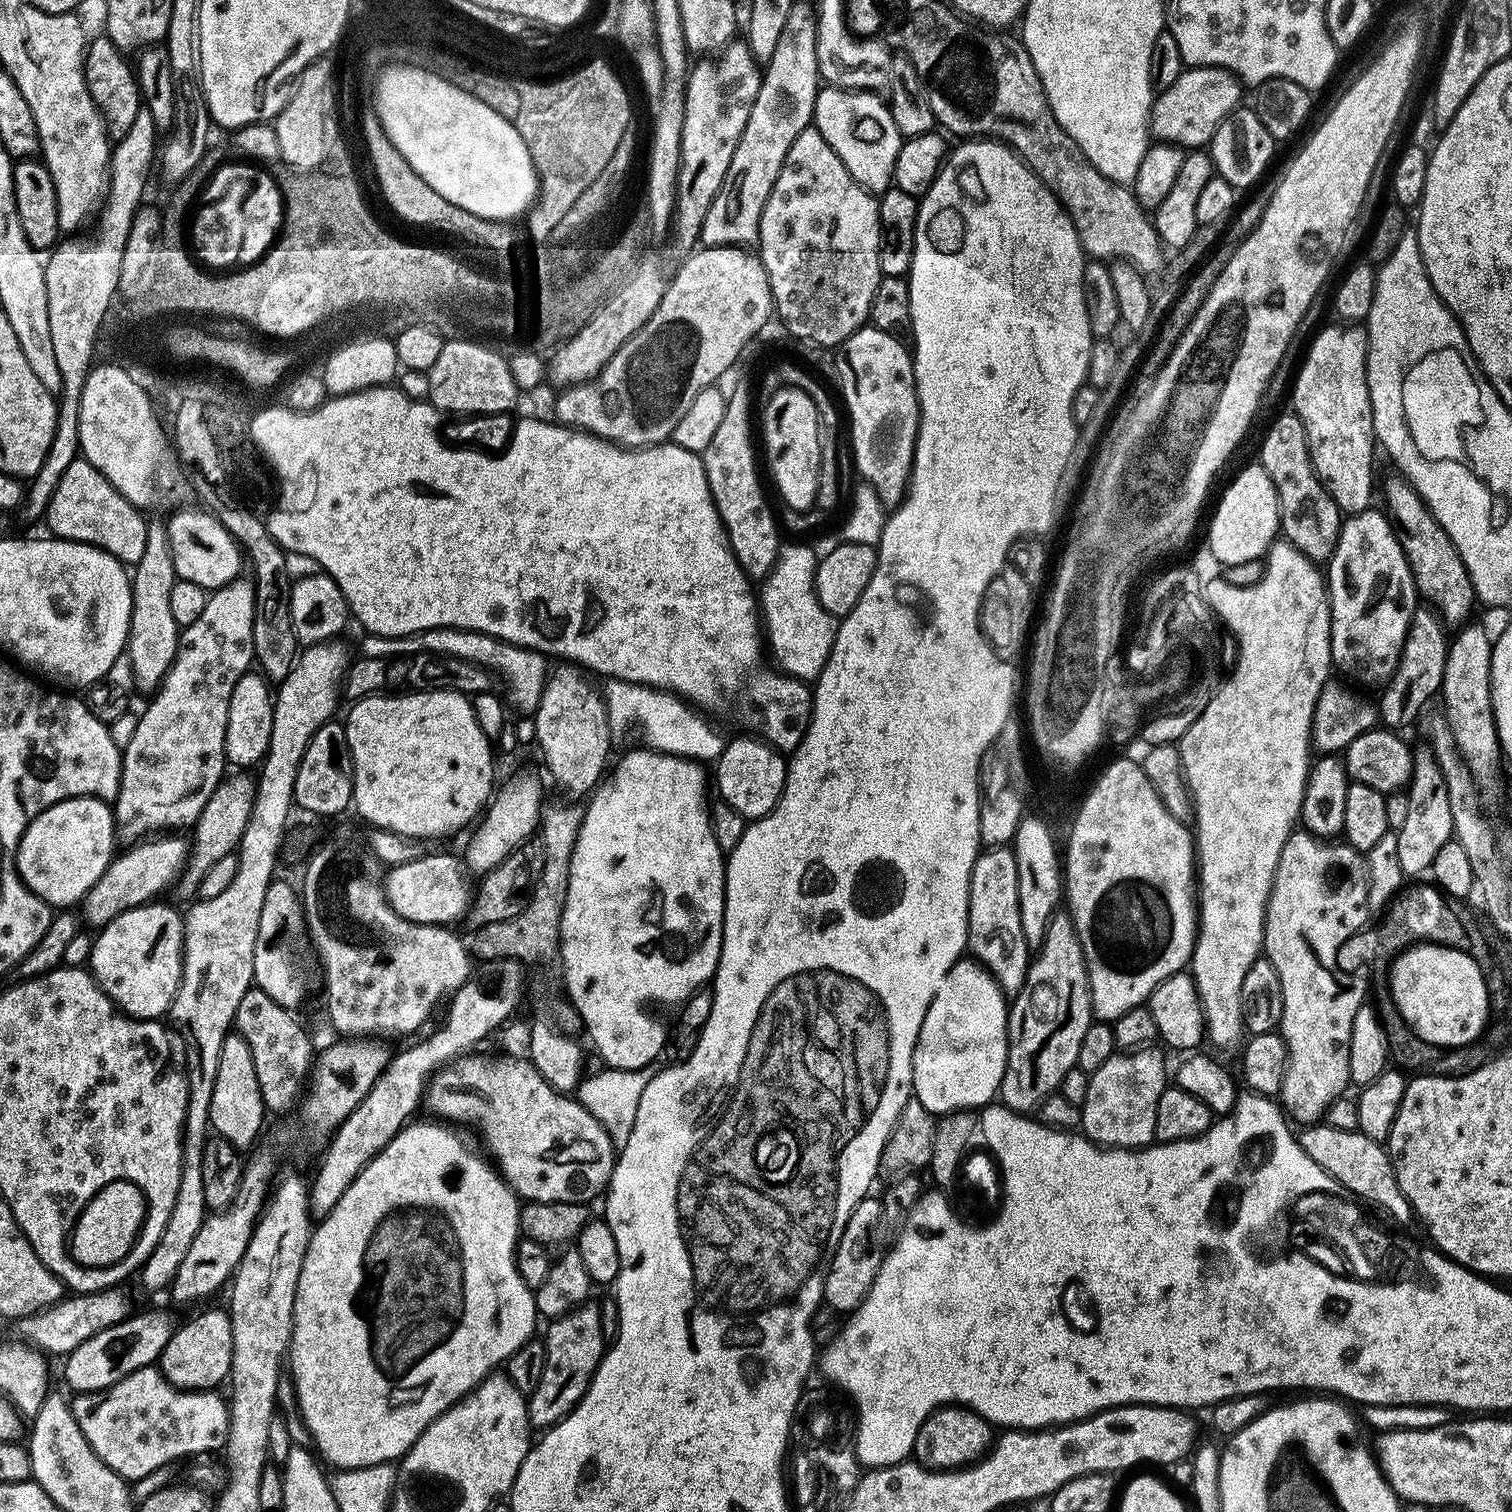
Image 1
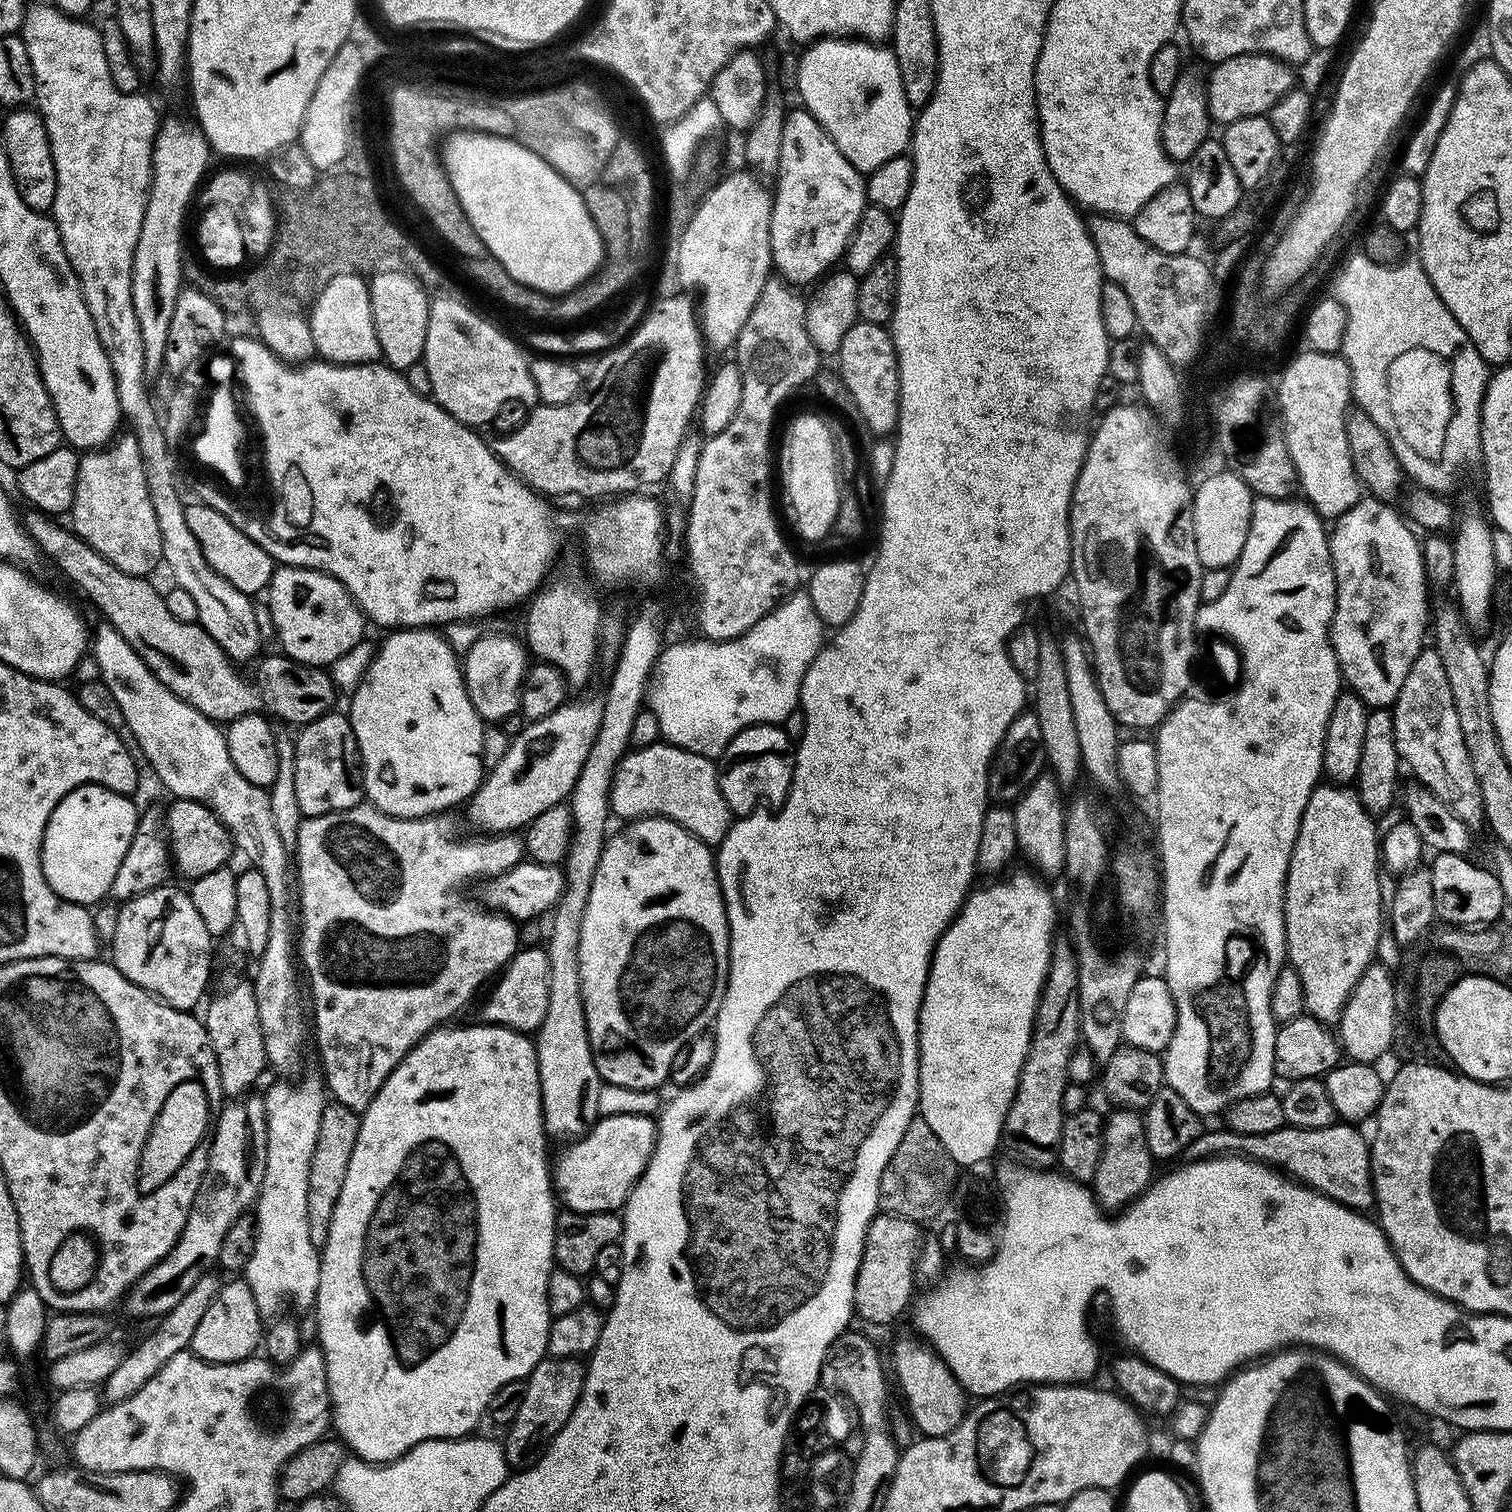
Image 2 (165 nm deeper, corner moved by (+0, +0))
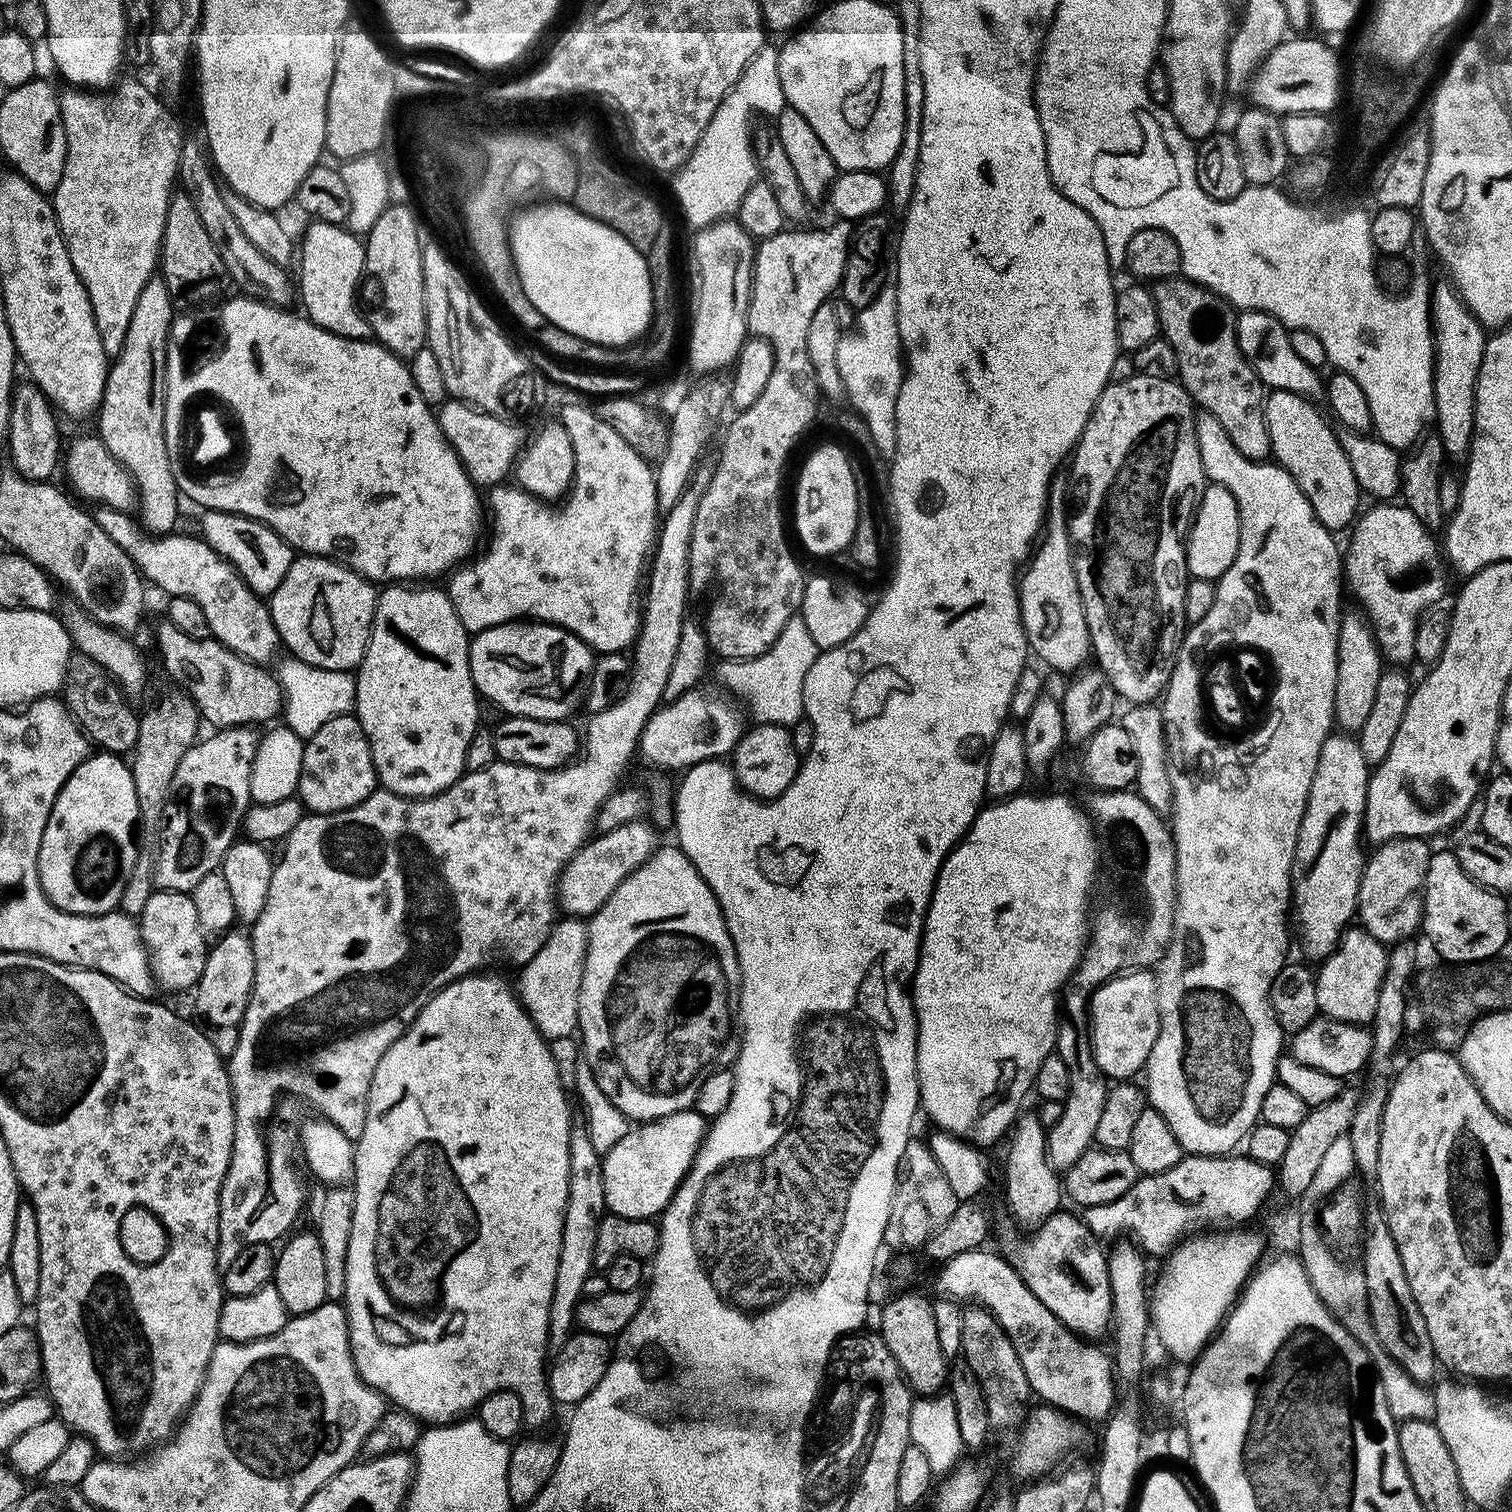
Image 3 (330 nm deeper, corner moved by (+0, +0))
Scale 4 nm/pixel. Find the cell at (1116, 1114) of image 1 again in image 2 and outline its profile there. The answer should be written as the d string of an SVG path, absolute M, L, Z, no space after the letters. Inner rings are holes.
M1117 1109L1104 1125L1104 1146L1092 1181L1097 1203L1107 1212L1116 1212L1133 1202L1154 1178L1154 1157L1146 1142L1143 1117L1131 1109Z

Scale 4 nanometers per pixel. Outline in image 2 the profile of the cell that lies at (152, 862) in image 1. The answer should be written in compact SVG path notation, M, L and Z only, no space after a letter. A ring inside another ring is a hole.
M197 800L171 801L168 812L163 813L162 824L166 829L166 840L170 845L170 860L182 875L189 881L202 878L202 874L210 874L210 870L218 870L229 863L234 845L232 836L225 830L224 824L202 802Z

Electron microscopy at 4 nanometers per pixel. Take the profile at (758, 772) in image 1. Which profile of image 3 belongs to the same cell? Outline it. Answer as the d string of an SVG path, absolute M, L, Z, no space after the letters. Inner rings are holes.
M757 724L741 736L730 753L730 767L736 783L753 798L775 800L787 790L800 773L802 756L796 752L791 731L783 724Z

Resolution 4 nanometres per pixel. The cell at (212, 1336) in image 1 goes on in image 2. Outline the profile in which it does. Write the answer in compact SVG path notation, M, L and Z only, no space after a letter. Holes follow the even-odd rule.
M232 1278L232 1280L221 1287L220 1292L213 1298L212 1305L206 1310L202 1322L194 1331L190 1351L198 1358L202 1358L211 1364L233 1364L239 1360L247 1360L253 1355L255 1348L259 1349L262 1344L262 1337L266 1332L265 1317L260 1315L258 1302L254 1302L254 1294L250 1290L248 1281L243 1278Z

